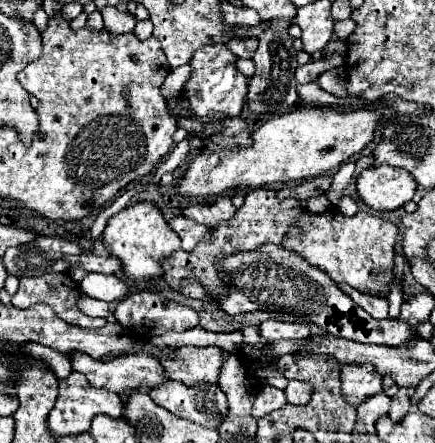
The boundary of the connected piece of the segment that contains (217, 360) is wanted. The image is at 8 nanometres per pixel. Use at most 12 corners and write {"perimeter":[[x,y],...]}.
{"perimeter":[[181,347],[161,359],[171,379],[185,385],[217,383],[219,347]]}

